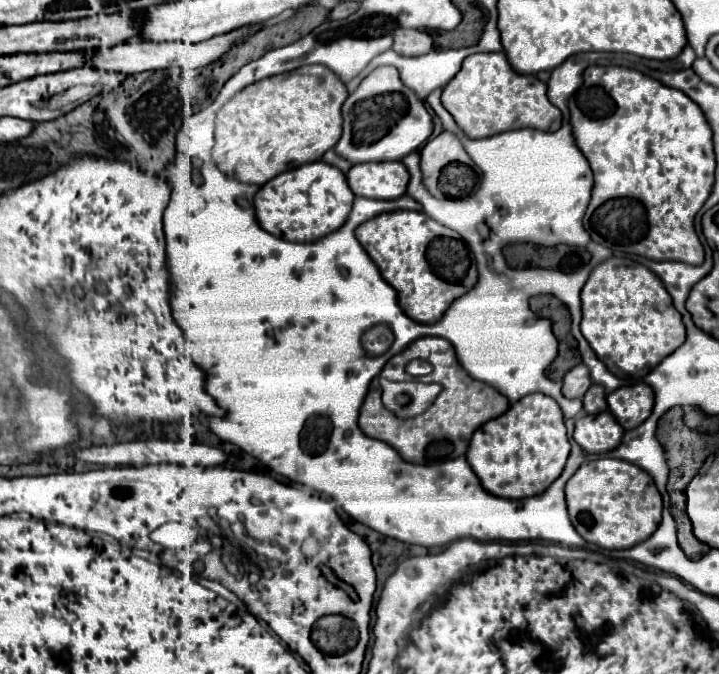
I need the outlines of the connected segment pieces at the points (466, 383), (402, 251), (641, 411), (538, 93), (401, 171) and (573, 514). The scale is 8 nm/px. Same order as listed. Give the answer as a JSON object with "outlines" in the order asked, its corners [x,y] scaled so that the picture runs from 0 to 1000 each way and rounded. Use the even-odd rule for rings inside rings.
{"outlines":[[[[586,501],[577,504],[574,510],[569,510],[561,522],[555,522],[552,528],[547,528],[533,552],[516,567],[513,585],[508,591],[508,599],[502,605],[502,617],[499,617],[499,635],[530,656],[538,656],[541,662],[547,662],[566,685],[574,688],[605,688],[605,685],[616,685],[616,682],[630,682],[638,677],[650,674],[652,656],[658,641],[672,632],[675,626],[680,626],[683,620],[691,620],[697,614],[702,614],[702,608],[708,605],[708,593],[694,585],[686,573],[658,564],[644,543],[636,537],[633,528],[633,516],[630,510],[624,510],[616,501]],[[572,534],[591,534],[602,543],[602,552],[597,558],[591,558],[591,567],[608,567],[616,573],[613,585],[608,588],[608,593],[591,608],[591,614],[561,623],[547,617],[544,608],[535,608],[533,596],[530,596],[530,570],[527,564],[544,564],[544,567],[558,567],[558,564],[572,564],[569,555],[563,555],[563,543]]],[[[569,312],[538,315],[538,318],[522,320],[510,326],[508,332],[502,332],[494,341],[494,347],[502,365],[508,368],[508,374],[524,392],[530,409],[552,430],[555,454],[561,457],[561,463],[586,481],[605,481],[608,475],[613,475],[619,460],[630,451],[630,445],[641,442],[663,418],[663,401],[658,395],[647,356],[636,344],[630,344],[622,335],[613,335],[611,329],[599,326],[588,315],[569,315]]],[[[897,567],[866,573],[844,588],[850,614],[864,626],[869,638],[880,638],[894,629],[908,608],[908,576]]],[[[702,77],[650,83],[641,104],[619,128],[613,151],[652,205],[677,205],[713,190],[766,196],[780,187],[777,160],[761,148],[761,125],[747,113],[719,110],[708,98]]],[[[508,240],[483,255],[483,270],[494,291],[547,297],[563,288],[569,255],[558,240]]],[[[858,680],[814,685],[789,715],[786,736],[791,769],[808,798],[841,816],[869,816],[900,801],[919,774],[919,733],[908,709],[883,688]]]]}

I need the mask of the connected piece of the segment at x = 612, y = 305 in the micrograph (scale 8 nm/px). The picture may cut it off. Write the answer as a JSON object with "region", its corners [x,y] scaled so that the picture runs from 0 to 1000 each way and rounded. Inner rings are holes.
{"region":[[[855,386],[833,392],[808,433],[808,493],[830,531],[861,561],[897,561],[925,528],[953,507],[953,484],[919,415],[894,392],[864,395]]]}

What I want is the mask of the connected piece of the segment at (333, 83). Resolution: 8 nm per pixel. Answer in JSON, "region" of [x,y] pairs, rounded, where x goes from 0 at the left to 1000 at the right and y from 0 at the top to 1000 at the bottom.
{"region":[[[446,95],[419,98],[416,104],[377,113],[357,125],[349,125],[338,131],[332,139],[327,139],[302,166],[296,237],[305,246],[305,252],[313,255],[316,261],[357,276],[366,276],[369,270],[374,270],[374,264],[382,264],[385,258],[396,255],[402,243],[419,246],[424,240],[446,237],[446,231],[458,220],[463,220],[474,202],[474,184],[477,184],[474,157],[480,145],[483,145],[480,125],[455,98]]]}

